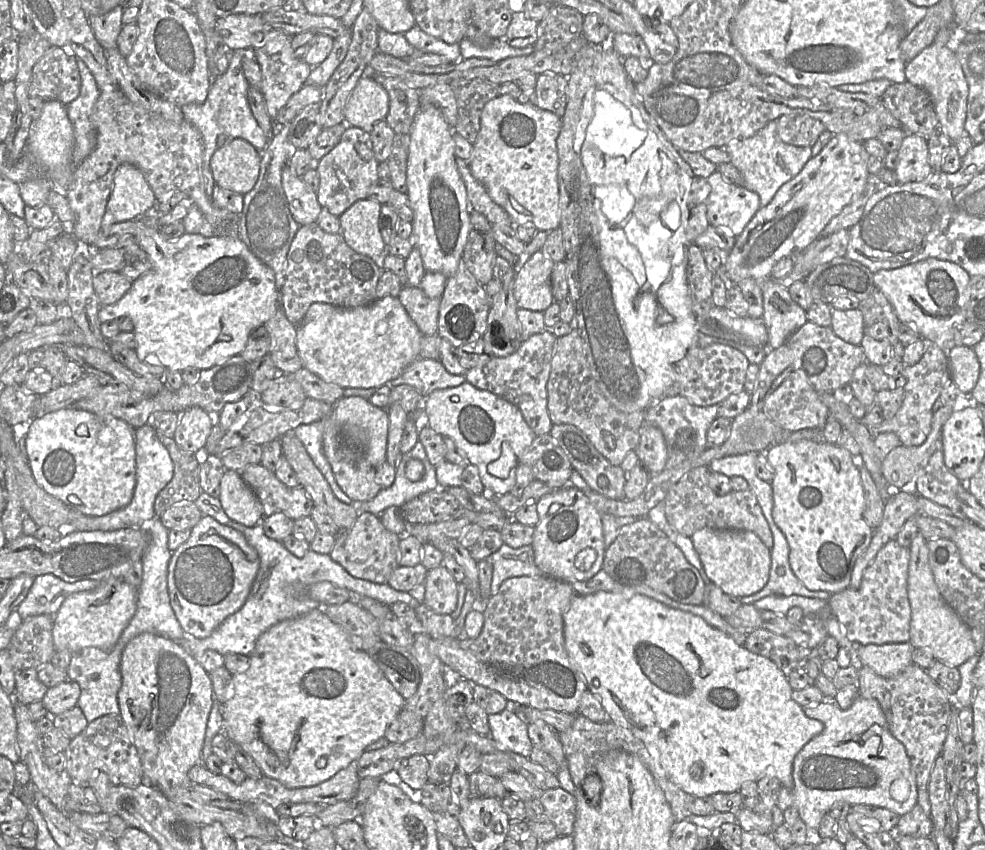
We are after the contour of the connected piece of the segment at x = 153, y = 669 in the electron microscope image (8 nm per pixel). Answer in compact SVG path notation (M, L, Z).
M150 632L139 634L126 644L121 656L120 671L120 715L140 757L144 780L157 789L189 786L188 772L201 761L207 722L215 700L209 674L180 643Z

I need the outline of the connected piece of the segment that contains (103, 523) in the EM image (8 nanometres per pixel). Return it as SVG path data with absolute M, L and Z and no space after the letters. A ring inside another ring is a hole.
M151 422L135 429L135 446L136 485L131 502L126 507L103 516L89 516L71 510L70 520L66 523L64 530L66 533L74 531L111 531L129 527L146 529L156 518L154 502L159 492L173 477L173 461Z

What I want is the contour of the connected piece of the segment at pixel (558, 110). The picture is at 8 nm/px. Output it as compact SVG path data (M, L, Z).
M543 73L537 76L535 93L536 105L563 117L567 105L567 77L556 73Z

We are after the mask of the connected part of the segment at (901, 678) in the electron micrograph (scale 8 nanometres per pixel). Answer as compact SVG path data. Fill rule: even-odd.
M911 663L891 678L878 675L870 667L862 665L858 674L859 695L879 702L891 734L900 741L909 757L915 773L917 790L927 790L931 769L941 755L947 736L953 698L948 696L927 674L926 670Z

